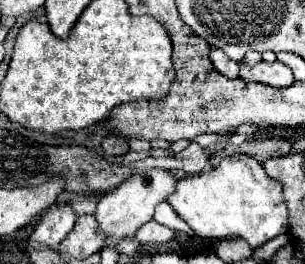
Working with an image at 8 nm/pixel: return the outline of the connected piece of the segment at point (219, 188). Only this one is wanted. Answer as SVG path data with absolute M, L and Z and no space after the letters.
M246 154L228 156L220 162L220 166L216 166L208 172L190 174L190 176L178 180L176 190L166 198L166 202L202 238L214 238L214 240L244 238L252 248L258 248L260 244L264 244L264 242L272 240L274 236L280 236L288 230L288 208L282 202L280 184L276 184L276 180L266 176L262 164L258 164L252 156L246 156Z

